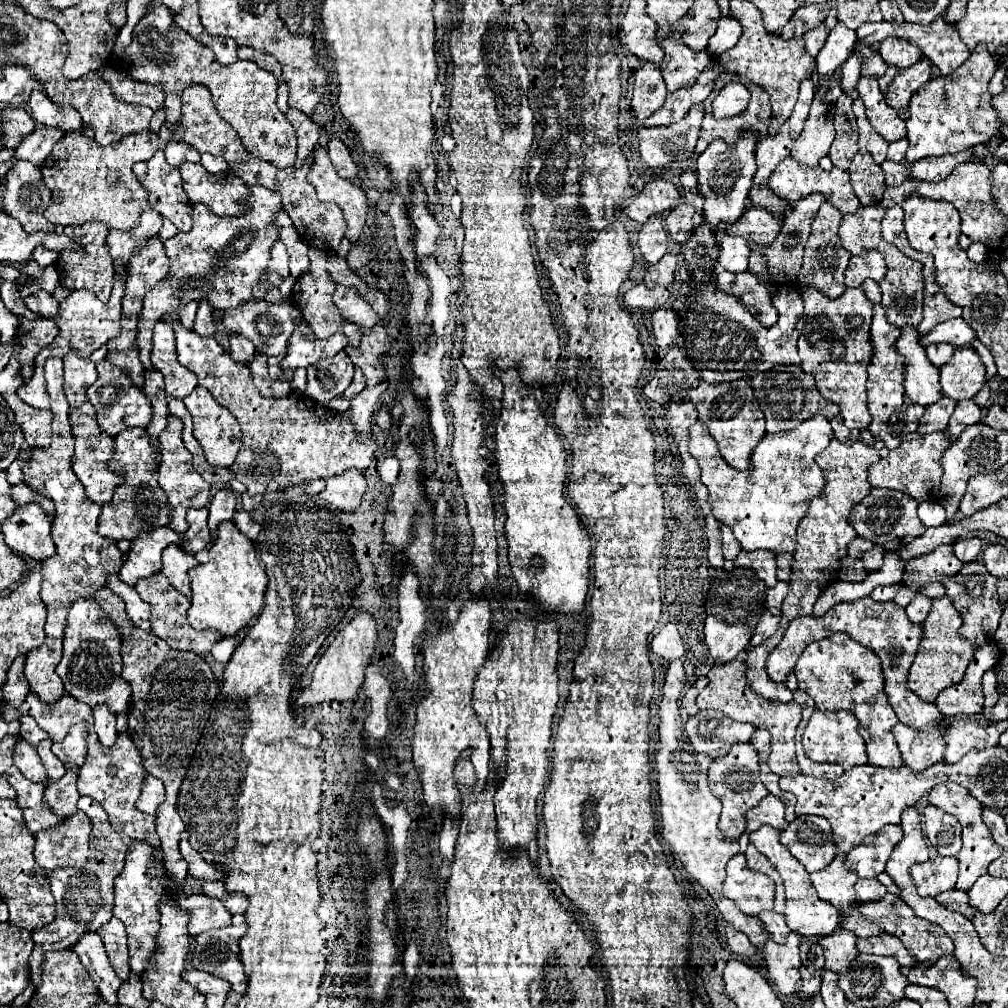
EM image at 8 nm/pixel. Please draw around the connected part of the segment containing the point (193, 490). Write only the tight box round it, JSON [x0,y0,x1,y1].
[159,415,211,533]

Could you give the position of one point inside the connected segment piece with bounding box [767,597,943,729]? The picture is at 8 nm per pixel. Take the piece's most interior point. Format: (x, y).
(883, 627)

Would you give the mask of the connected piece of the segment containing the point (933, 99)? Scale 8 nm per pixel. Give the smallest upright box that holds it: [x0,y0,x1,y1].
[907,45,999,165]

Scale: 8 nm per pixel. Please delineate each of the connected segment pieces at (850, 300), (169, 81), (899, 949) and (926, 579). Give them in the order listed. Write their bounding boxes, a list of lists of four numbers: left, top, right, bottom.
[[797,287,875,429],[123,5,297,169],[857,933,915,967],[903,545,963,587]]

